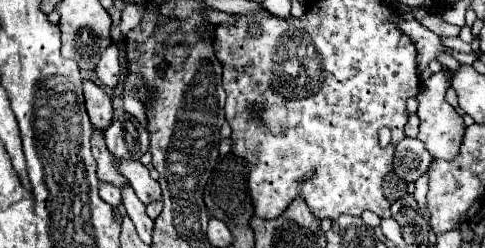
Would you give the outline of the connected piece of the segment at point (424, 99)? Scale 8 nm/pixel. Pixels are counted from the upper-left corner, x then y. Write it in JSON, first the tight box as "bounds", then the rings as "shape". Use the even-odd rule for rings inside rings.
{"bounds":[418,70,464,160],"shape":[[[444,70],[434,74],[430,80],[422,82],[422,90],[418,92],[418,118],[420,118],[420,134],[418,140],[424,142],[426,150],[432,154],[434,160],[454,160],[460,152],[462,136],[464,136],[464,120],[456,114],[456,110],[444,100],[446,88],[450,88],[450,78]]]}

